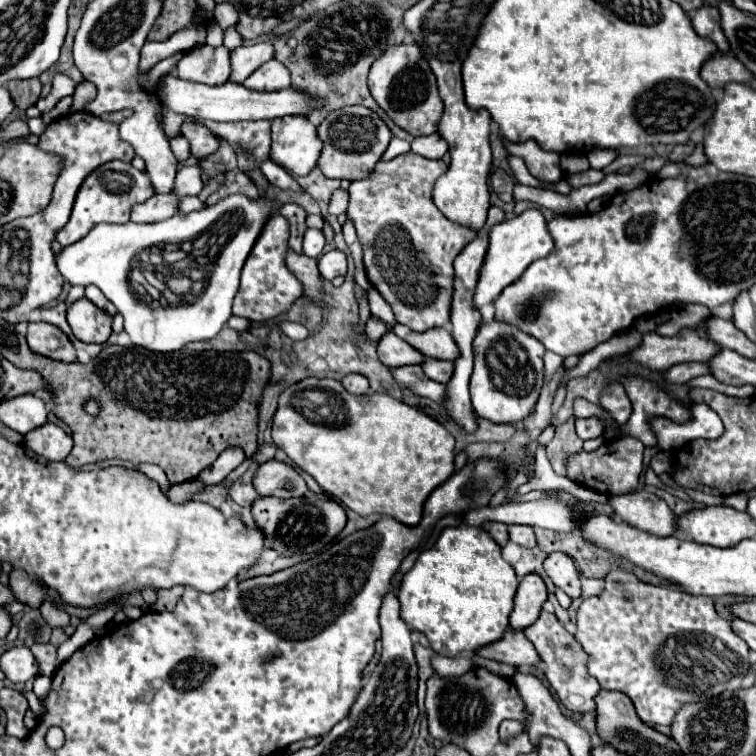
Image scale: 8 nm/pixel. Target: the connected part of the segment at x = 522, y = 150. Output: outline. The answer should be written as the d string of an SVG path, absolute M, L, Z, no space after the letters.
M502 137L504 147L508 149L510 155L522 157L528 171L540 179L540 181L548 181L548 183L556 183L562 179L562 169L560 169L560 153L554 151L544 151L536 141L524 141L524 143L512 143L508 139Z

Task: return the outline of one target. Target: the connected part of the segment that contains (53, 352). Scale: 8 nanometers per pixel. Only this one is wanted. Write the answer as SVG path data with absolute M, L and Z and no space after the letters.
M44 321L28 323L26 339L34 353L40 353L44 357L64 361L64 363L76 361L76 349L70 343L70 339L50 323L44 323Z

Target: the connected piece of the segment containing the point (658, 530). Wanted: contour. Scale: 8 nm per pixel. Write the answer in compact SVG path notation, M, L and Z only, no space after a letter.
M636 491L612 495L608 497L608 505L612 507L614 517L636 529L654 533L658 537L668 537L676 531L676 515L654 493Z

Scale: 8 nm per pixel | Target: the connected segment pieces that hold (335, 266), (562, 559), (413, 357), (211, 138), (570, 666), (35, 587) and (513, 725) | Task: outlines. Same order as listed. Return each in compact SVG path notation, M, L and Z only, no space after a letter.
M332 249L318 259L318 269L320 275L328 281L332 281L338 275L346 275L346 255L338 249Z
M550 553L544 559L544 569L556 587L566 591L570 597L580 597L578 569L572 557L568 557L566 553Z
M388 331L378 341L378 359L386 367L402 367L402 365L418 365L418 363L422 363L424 355L420 355L414 347L410 347L406 341L402 341L392 331Z
M184 123L182 135L190 141L190 149L194 157L206 157L218 149L216 135L200 123Z
M542 611L540 617L536 619L536 623L532 623L530 627L524 629L524 635L536 647L536 651L544 663L544 675L550 681L550 685L554 687L560 703L574 713L584 713L584 711L594 709L594 697L600 691L600 685L588 673L588 667L586 667L588 653L584 653L584 649L580 649L580 643L576 641L576 637L564 629L564 625L556 619L556 615Z
M14 569L10 573L10 589L12 589L12 595L16 597L16 601L20 601L32 609L38 609L44 601L44 595L46 595L44 587L38 581L30 579L20 569Z
M504 720L499 726L499 735L503 741L518 735L521 731L522 725L516 720Z

